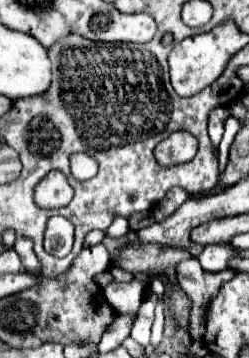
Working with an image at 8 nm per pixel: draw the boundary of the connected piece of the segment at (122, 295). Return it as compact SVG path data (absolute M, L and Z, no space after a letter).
M133 278L128 283L113 281L104 290L104 297L122 315L138 313L148 285Z

